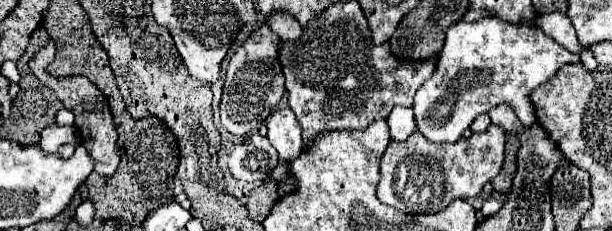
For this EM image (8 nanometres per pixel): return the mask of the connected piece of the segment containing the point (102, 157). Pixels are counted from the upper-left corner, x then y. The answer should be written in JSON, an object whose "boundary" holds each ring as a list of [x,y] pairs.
{"boundary":[[[51,40],[47,46],[43,46],[35,58],[29,60],[29,68],[31,72],[51,90],[55,90],[55,94],[59,96],[59,100],[63,102],[63,106],[67,110],[71,110],[75,114],[75,128],[79,132],[79,140],[81,144],[87,148],[87,152],[93,156],[95,160],[95,172],[99,176],[111,176],[119,164],[119,154],[115,148],[117,142],[117,132],[115,132],[115,124],[113,124],[113,116],[109,112],[109,104],[107,98],[103,96],[103,92],[99,92],[99,88],[95,84],[91,84],[87,78],[83,76],[51,76],[47,74],[47,66],[53,62],[53,54],[56,53],[56,44]]]}

